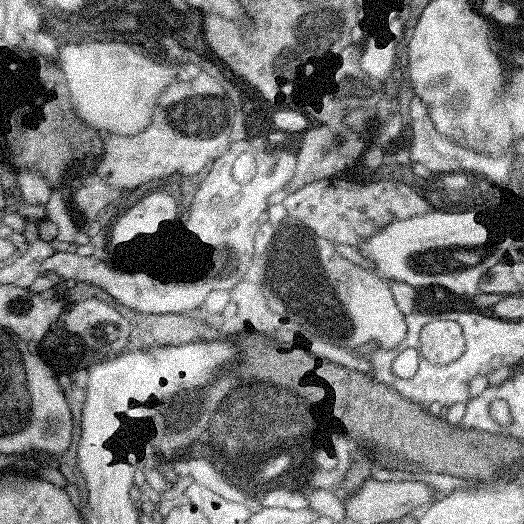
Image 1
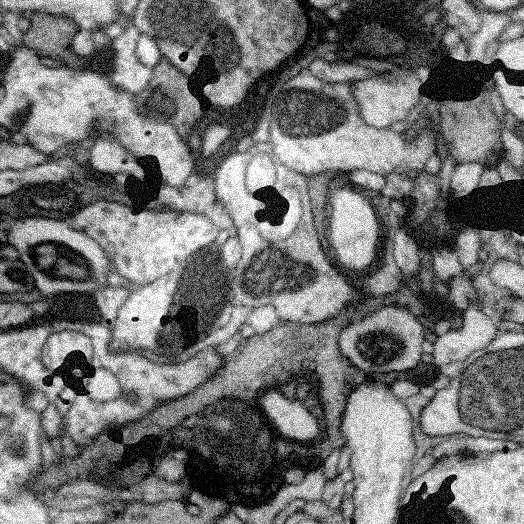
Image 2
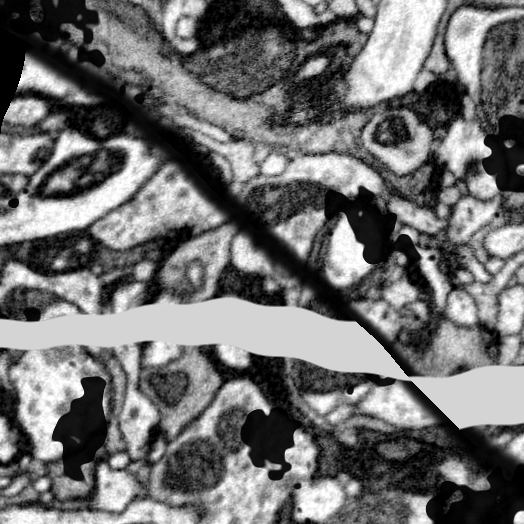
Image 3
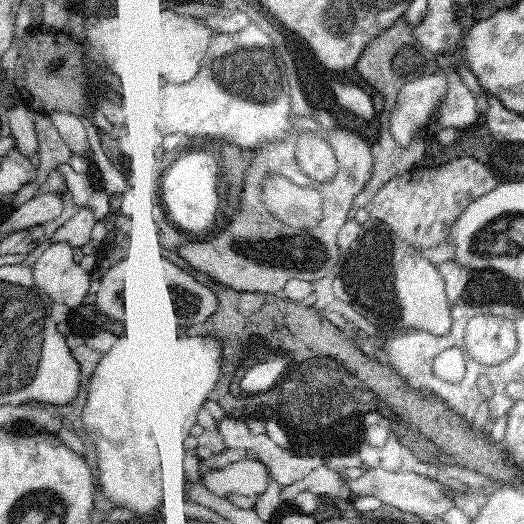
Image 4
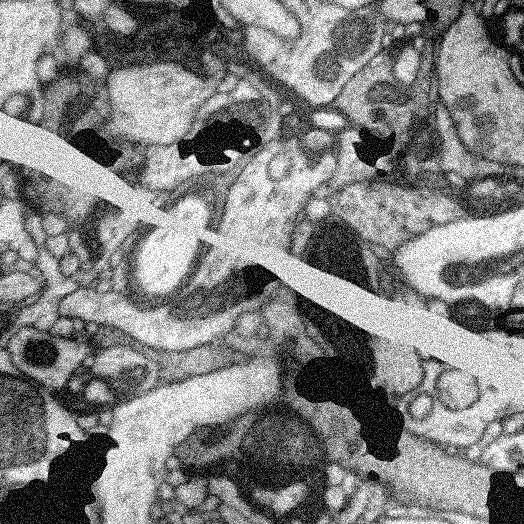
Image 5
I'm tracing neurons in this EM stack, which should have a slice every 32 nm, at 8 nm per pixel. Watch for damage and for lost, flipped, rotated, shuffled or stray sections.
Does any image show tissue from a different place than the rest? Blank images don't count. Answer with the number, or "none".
none

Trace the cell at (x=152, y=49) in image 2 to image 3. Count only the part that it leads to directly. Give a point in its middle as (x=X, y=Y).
(x=156, y=447)

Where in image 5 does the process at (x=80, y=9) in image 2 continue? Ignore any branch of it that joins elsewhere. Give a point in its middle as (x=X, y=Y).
(x=412, y=3)

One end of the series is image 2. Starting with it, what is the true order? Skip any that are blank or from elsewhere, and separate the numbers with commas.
2, 4, 3, 1, 5

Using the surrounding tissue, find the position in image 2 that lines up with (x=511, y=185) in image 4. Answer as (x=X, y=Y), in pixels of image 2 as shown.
(x=56, y=220)

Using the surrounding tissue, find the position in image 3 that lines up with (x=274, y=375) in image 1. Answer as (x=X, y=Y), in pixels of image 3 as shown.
(x=228, y=101)

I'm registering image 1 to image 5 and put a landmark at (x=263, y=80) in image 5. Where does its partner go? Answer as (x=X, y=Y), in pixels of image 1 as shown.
(x=224, y=74)

